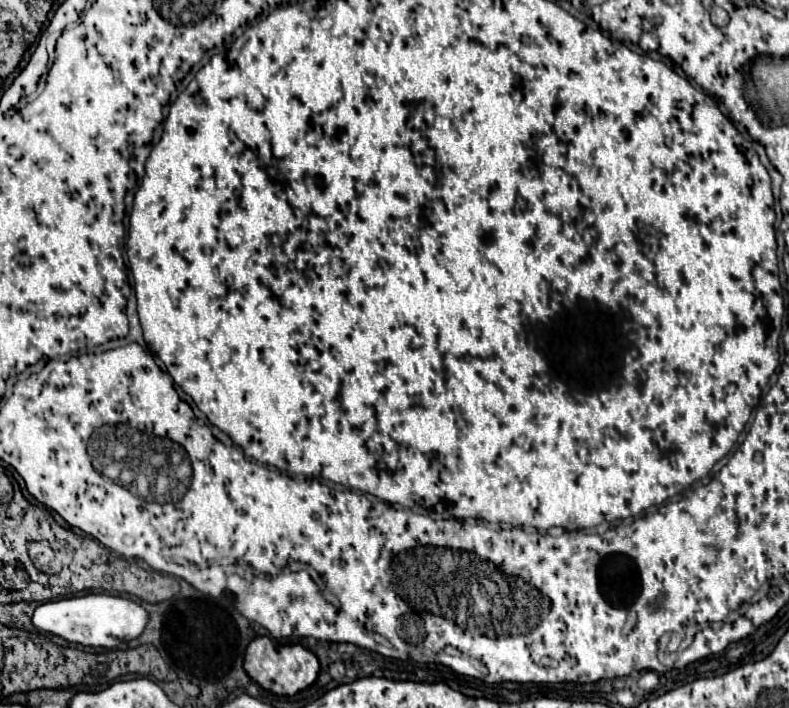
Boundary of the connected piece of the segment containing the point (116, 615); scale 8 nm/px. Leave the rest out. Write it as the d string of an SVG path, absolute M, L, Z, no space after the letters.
M88 594L80 598L62 598L56 602L46 602L40 604L32 616L32 624L42 632L60 636L72 644L108 650L116 648L116 644L122 640L138 638L146 622L148 612L140 604L110 594Z

